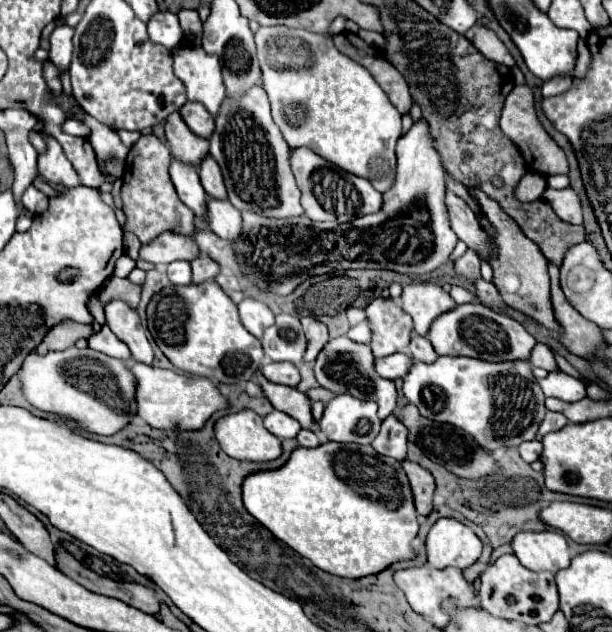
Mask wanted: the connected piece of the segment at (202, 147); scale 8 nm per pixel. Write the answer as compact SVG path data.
M178 111L168 115L166 139L170 143L172 155L184 163L200 165L200 161L208 155L208 141L194 135Z

